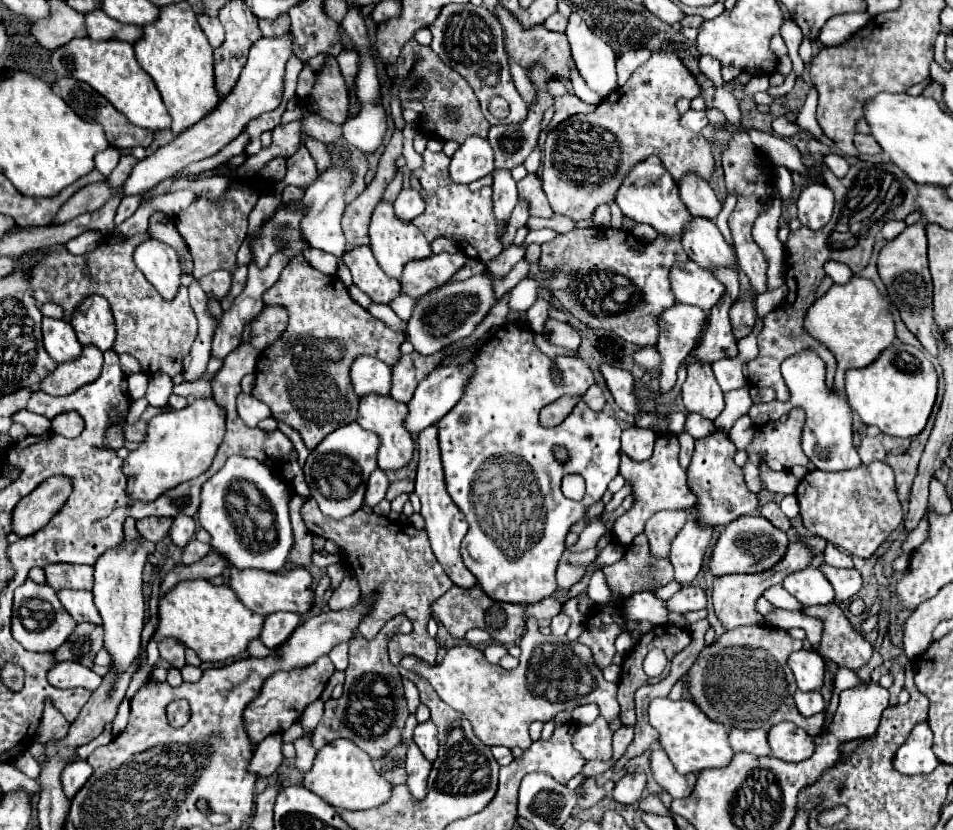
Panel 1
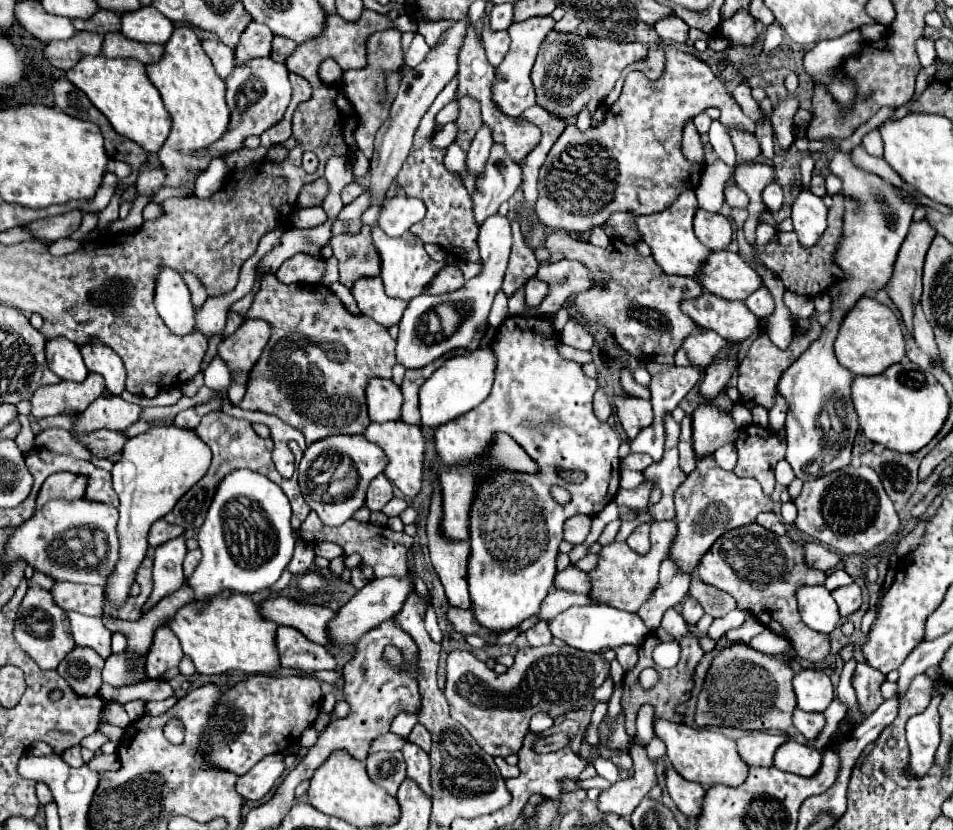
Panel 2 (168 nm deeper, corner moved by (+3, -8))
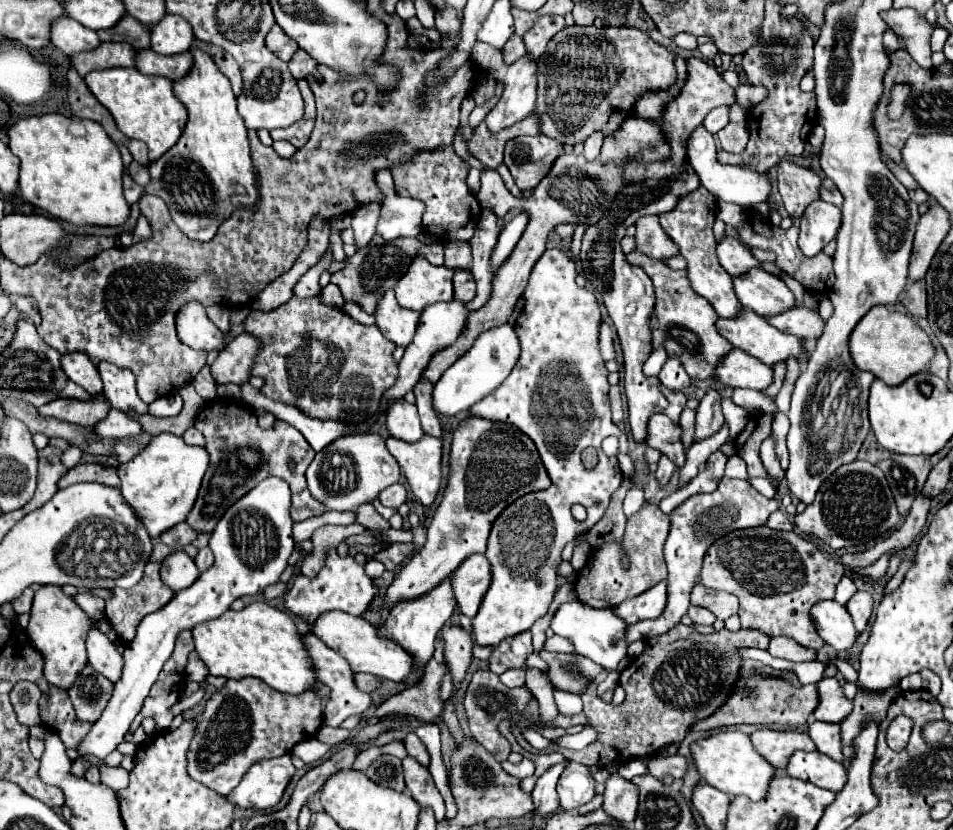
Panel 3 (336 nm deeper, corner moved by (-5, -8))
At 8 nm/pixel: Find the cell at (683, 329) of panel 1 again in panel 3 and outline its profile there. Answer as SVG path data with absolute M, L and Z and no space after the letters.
M733 348L731 354L719 362L715 376L731 388L765 390L773 382L773 368L765 366L747 352Z

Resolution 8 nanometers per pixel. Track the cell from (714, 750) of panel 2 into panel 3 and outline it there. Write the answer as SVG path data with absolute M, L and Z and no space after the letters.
M721 730L711 738L695 742L691 746L691 752L701 778L713 788L729 794L731 798L747 796L749 800L763 800L767 796L767 786L771 784L771 778L775 778L777 774L777 768L771 766L757 750L753 750L749 736L743 732Z

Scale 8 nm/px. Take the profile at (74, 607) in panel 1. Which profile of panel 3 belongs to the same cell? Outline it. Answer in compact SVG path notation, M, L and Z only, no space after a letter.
M99 628L89 630L87 654L89 654L89 664L97 674L103 674L113 684L119 682L123 670L123 656L117 652L115 644Z

